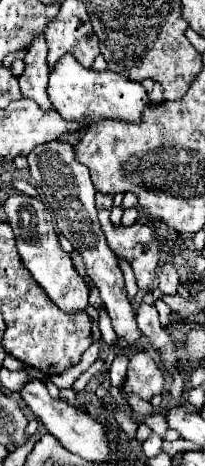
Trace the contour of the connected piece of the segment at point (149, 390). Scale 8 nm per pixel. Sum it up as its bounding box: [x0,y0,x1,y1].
[121,350,165,400]

